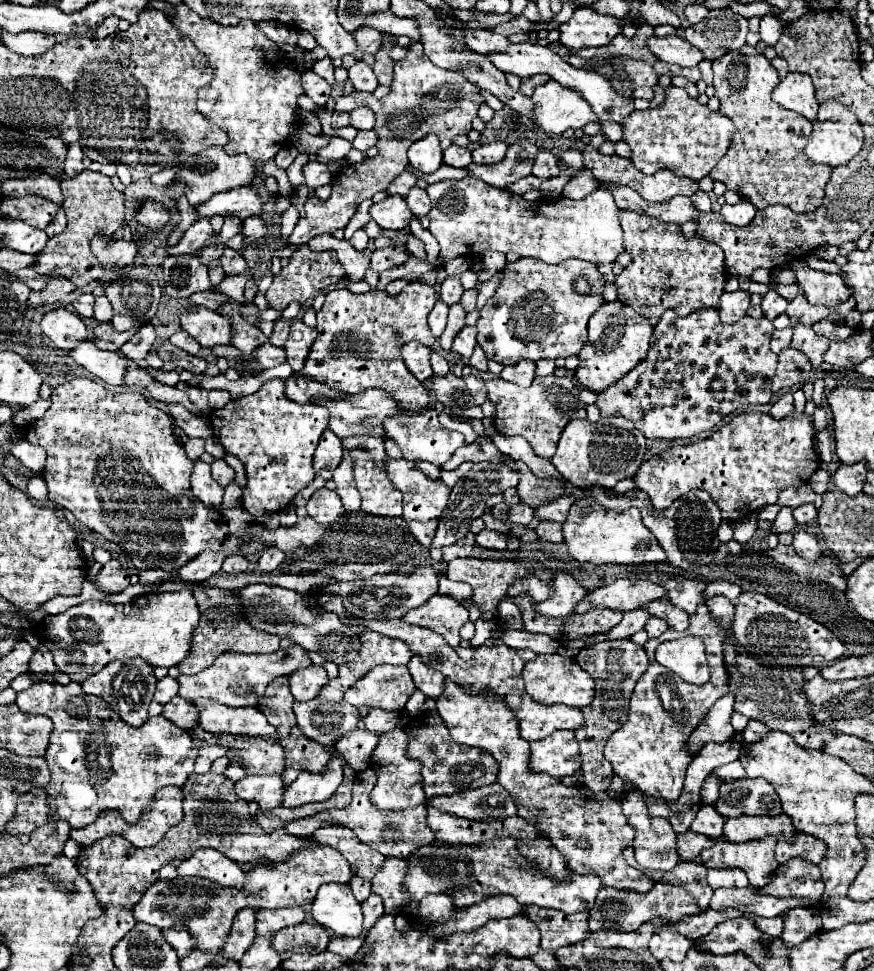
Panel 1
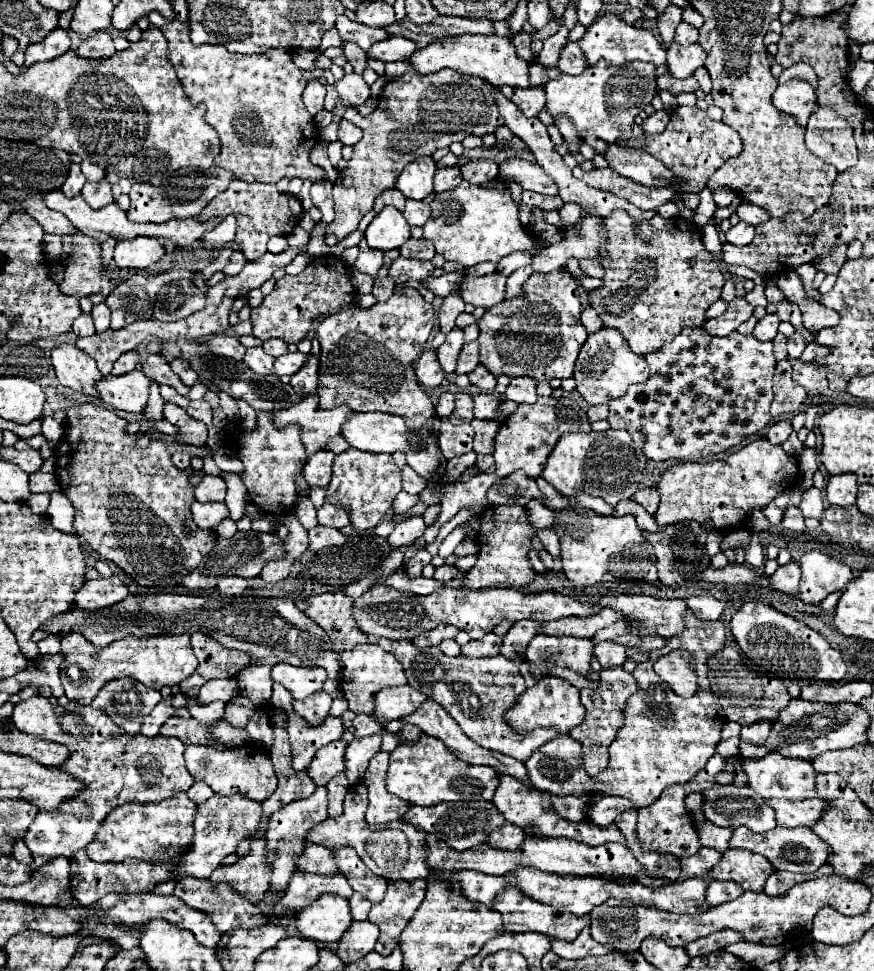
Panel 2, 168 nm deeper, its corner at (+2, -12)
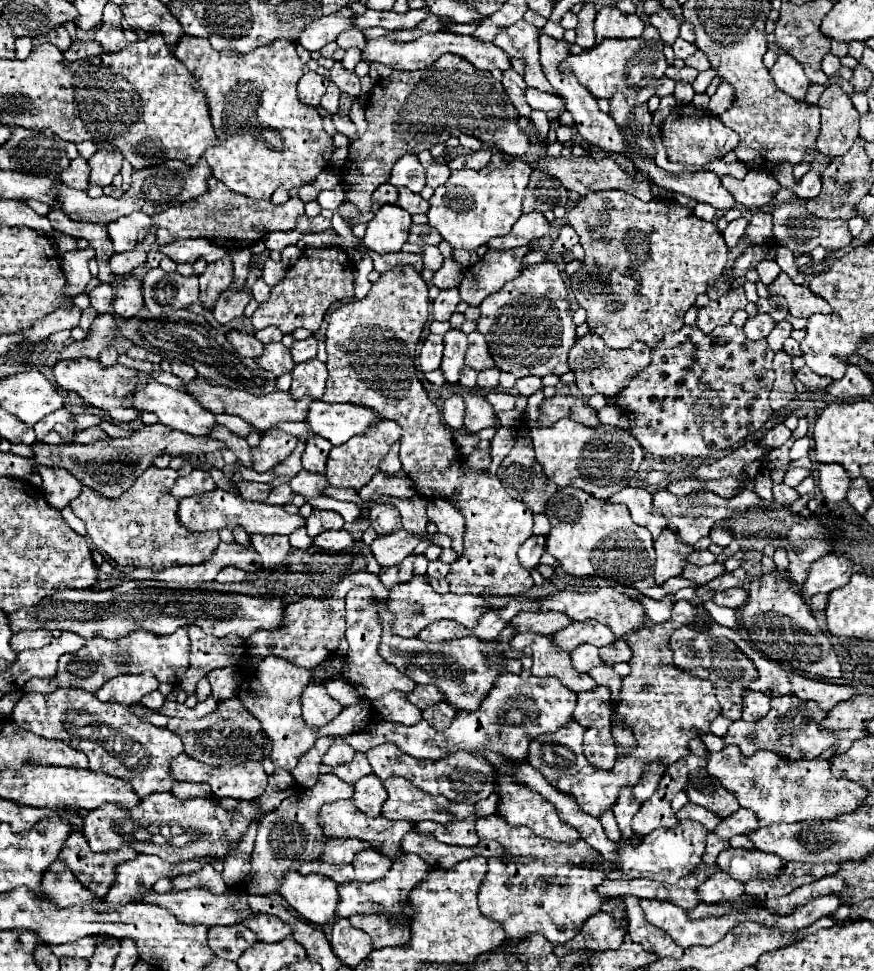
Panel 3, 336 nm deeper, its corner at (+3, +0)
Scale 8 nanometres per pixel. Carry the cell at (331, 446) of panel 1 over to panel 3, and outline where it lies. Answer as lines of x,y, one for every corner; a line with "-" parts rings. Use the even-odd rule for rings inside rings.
312,437
310,441
306,441
306,449
302,455
302,467
310,473
324,473
326,457
330,449
332,449
330,441
322,437

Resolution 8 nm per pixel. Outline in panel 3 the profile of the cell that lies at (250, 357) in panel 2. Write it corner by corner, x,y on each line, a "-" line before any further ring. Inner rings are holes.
282,343
266,345
264,355
258,359
258,365
266,371
272,371
276,377
282,377
284,373
292,373
292,369
294,369
290,351

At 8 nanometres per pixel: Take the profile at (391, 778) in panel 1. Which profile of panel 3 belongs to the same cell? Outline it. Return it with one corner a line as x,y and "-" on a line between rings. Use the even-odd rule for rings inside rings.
376,775
362,777
354,785
352,801
368,817
378,817
380,811
382,811
384,801
386,801
386,789
382,787
382,781

